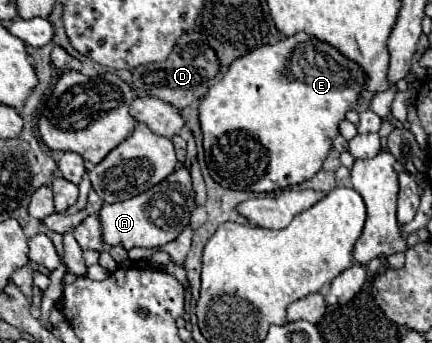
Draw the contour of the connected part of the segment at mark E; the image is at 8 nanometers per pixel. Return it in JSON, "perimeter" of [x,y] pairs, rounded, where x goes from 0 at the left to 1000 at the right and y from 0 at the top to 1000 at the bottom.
{"perimeter":[[[708,96],[657,108],[634,131],[611,131],[551,166],[514,230],[486,254],[458,312],[477,481],[491,522],[528,551],[588,563],[620,563],[713,528],[745,493],[769,417],[782,399],[782,364],[801,341],[801,324],[824,312],[843,248],[847,213],[833,190],[806,178],[806,166],[755,120],[736,120]]]}

